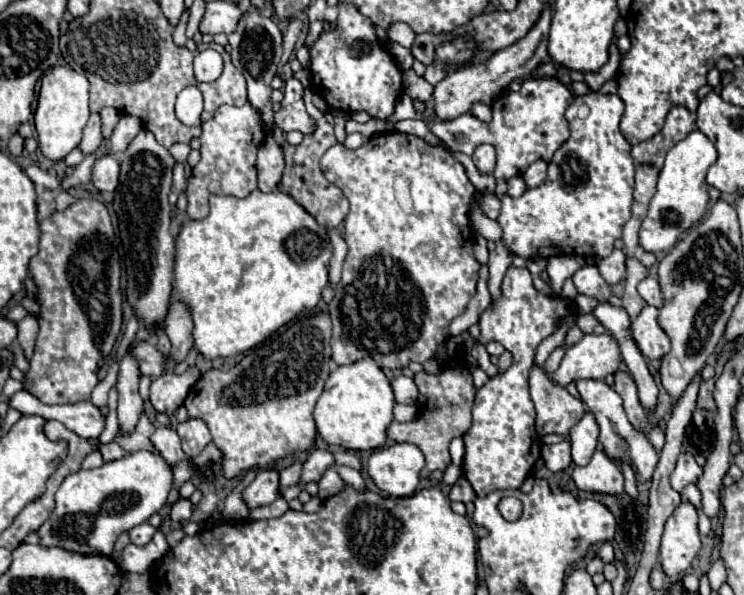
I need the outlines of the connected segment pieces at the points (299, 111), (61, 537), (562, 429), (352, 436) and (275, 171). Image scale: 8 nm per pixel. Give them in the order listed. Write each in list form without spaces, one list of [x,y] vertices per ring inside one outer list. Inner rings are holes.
[[[291,78],[285,82],[283,88],[283,102],[281,102],[281,110],[277,116],[281,116],[273,126],[281,128],[283,132],[291,132],[291,130],[299,130],[303,134],[313,132],[313,120],[309,120],[309,114],[305,110],[303,104],[303,86],[297,78]]]
[[[145,450],[105,462],[101,468],[79,470],[67,476],[59,486],[55,510],[37,530],[39,546],[61,546],[67,552],[111,556],[113,544],[121,532],[147,522],[151,514],[165,506],[171,482],[173,468],[165,464],[161,454]]]
[[[533,366],[529,374],[531,400],[537,410],[535,428],[543,438],[547,434],[567,436],[569,430],[583,418],[585,408],[579,398],[573,398],[563,386],[553,384],[545,370]]]
[[[363,358],[349,366],[337,366],[329,374],[325,390],[315,404],[313,420],[317,424],[317,432],[329,444],[349,450],[375,450],[387,440],[385,430],[393,422],[393,406],[395,396],[387,376],[373,360]]]
[[[267,136],[265,142],[259,148],[257,156],[257,180],[261,192],[273,192],[281,180],[283,172],[283,152],[281,146],[273,140],[273,136]]]

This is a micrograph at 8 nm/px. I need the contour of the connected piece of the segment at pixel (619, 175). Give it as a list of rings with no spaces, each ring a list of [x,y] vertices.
[[[589,92],[585,96],[577,96],[575,102],[567,108],[565,118],[569,122],[571,136],[569,140],[555,152],[549,162],[547,182],[539,188],[527,190],[519,198],[503,196],[501,198],[501,214],[497,222],[503,228],[501,242],[513,256],[523,258],[549,258],[549,256],[599,256],[605,258],[613,252],[613,244],[621,238],[621,230],[625,222],[631,218],[633,204],[633,188],[635,188],[635,168],[631,160],[631,144],[623,138],[619,130],[619,120],[623,116],[623,100],[617,94],[599,94]]]

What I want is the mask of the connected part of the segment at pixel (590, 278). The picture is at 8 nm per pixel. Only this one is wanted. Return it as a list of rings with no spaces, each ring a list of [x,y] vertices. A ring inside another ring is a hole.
[[[593,264],[579,268],[579,270],[573,274],[573,282],[575,282],[579,294],[595,296],[595,298],[599,298],[601,302],[607,302],[609,296],[611,296],[609,284],[605,284],[603,276],[599,274],[597,266],[593,266]]]

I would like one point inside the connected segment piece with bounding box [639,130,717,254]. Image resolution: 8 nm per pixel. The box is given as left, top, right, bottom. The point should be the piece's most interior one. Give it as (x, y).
(681, 200)

